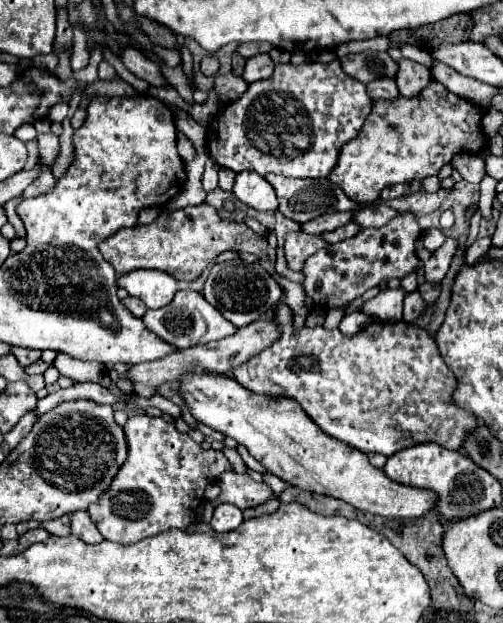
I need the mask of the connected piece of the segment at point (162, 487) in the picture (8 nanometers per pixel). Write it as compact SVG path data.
M143 412L131 416L125 422L123 432L127 438L127 460L117 470L109 488L99 496L99 502L89 506L89 514L91 518L95 518L95 524L103 538L117 544L135 544L147 536L155 536L171 528L189 528L197 520L195 506L203 502L203 492L209 484L207 474L221 474L225 470L233 470L229 460L219 450L201 448L187 434L177 432L171 422L163 418L151 418Z

